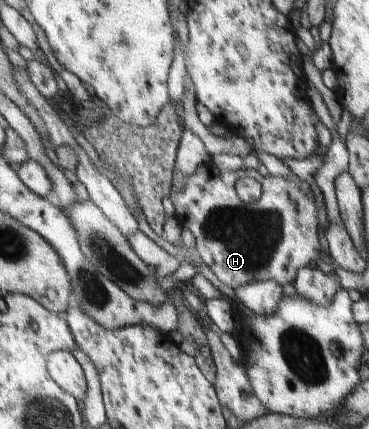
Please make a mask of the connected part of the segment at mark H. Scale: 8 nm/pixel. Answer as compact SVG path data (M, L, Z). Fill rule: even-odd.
M206 164L190 178L184 190L174 193L173 196L171 192L171 198L184 226L194 237L194 248L203 263L220 282L230 286L234 291L254 281L276 281L282 286L286 284L294 286L299 271L305 269L310 262L318 262L318 260L332 267L336 266L329 254L322 252L322 246L318 242L316 198L314 198L314 190L308 183L294 183L272 174L262 176L256 169L224 171L212 164ZM245 176L253 177L261 184L262 194L258 201L246 203L238 196L236 180Z

